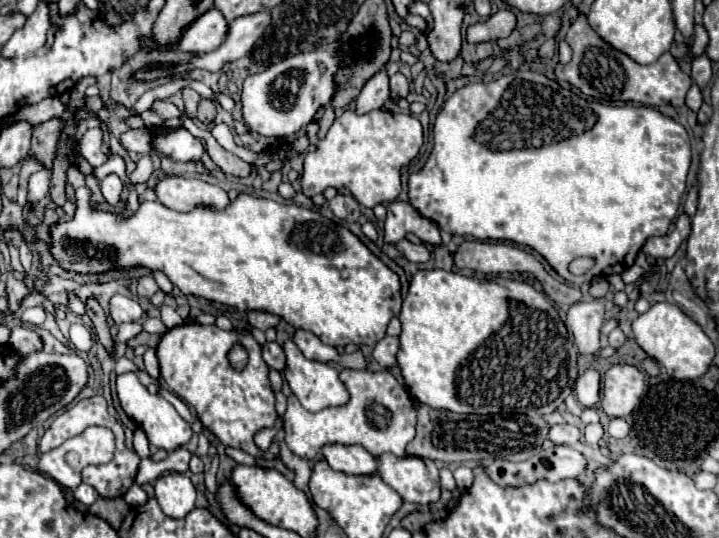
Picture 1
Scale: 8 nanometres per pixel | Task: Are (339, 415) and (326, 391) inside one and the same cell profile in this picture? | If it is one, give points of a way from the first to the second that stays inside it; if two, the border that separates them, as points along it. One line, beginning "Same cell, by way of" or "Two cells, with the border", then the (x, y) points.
Two cells, with the border (292, 395), (296, 396), (300, 404), (310, 412), (319, 412), (324, 408), (346, 404), (349, 400), (349, 394), (339, 377), (339, 371)

